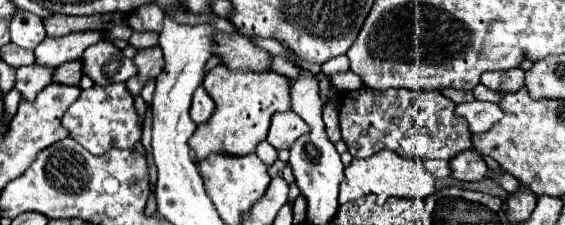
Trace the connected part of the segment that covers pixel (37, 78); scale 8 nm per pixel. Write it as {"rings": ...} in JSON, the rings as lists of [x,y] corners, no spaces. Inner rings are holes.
{"rings":[[[29,65],[29,67],[19,67],[17,69],[17,89],[25,99],[33,99],[41,87],[49,85],[53,81],[53,71],[55,67],[41,67],[41,65]]]}

